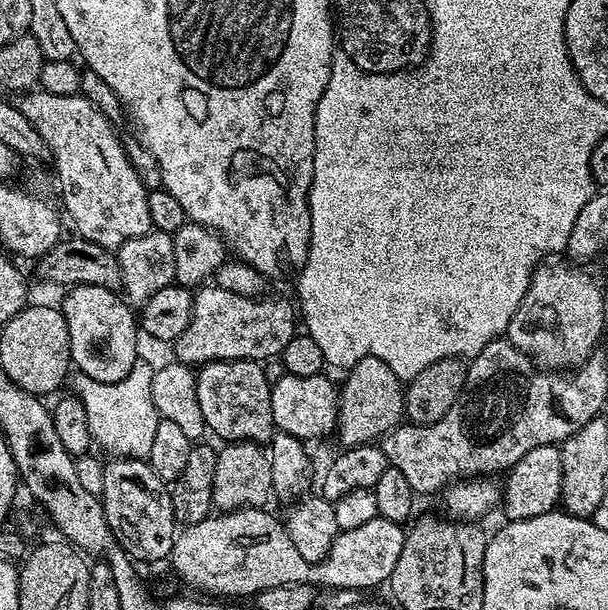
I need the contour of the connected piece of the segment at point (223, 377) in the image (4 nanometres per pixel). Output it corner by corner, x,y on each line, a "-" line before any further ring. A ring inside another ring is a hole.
219,360
204,363
196,371
199,408
210,431
225,442
269,444
275,427
271,416
271,382
265,379
266,367
247,360

